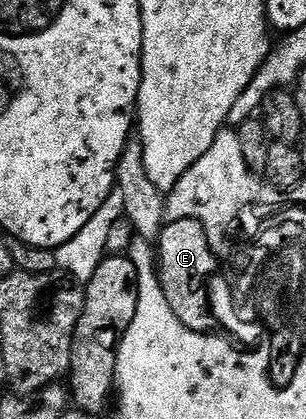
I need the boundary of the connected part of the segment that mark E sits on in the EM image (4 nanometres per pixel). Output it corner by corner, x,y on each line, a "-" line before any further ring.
185,219
166,221
161,227
155,242
155,265
157,283
161,286
161,294
167,300
171,312
191,332
210,333
215,321
209,307
208,279
218,273
218,255
213,254
208,243
207,234
199,220

